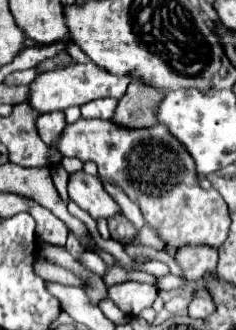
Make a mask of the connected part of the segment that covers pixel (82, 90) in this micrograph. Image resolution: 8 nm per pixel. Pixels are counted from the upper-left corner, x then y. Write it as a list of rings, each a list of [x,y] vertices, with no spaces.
[[[93,62],[87,64],[69,64],[59,70],[51,70],[47,74],[39,74],[31,84],[29,84],[29,96],[27,104],[39,114],[47,112],[63,112],[69,106],[83,106],[91,100],[97,98],[121,98],[125,94],[125,88],[129,86],[131,78],[129,76],[111,76],[107,70],[95,66]]]

